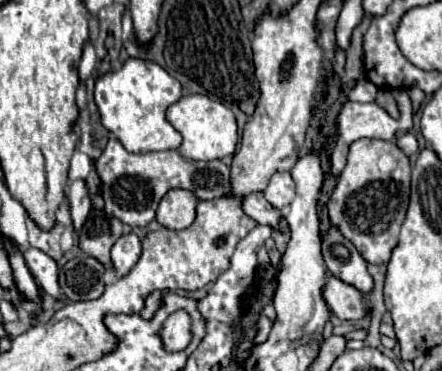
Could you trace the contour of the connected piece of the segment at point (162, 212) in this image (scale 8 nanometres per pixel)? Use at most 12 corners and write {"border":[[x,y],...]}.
{"border":[[168,190],[156,220],[172,230],[196,218],[192,190]]}

